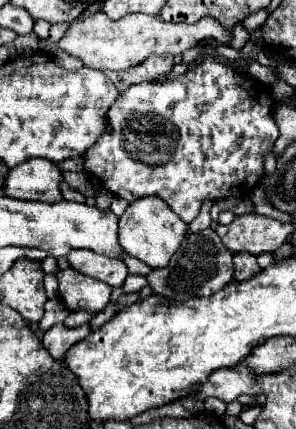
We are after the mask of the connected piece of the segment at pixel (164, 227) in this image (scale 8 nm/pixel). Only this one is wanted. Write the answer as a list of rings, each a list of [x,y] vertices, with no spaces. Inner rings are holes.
[[[143,197],[139,201],[133,201],[125,213],[119,217],[119,243],[121,247],[139,261],[147,263],[149,267],[157,269],[169,263],[173,253],[179,249],[183,237],[189,233],[189,225],[179,219],[167,203],[159,197]]]

